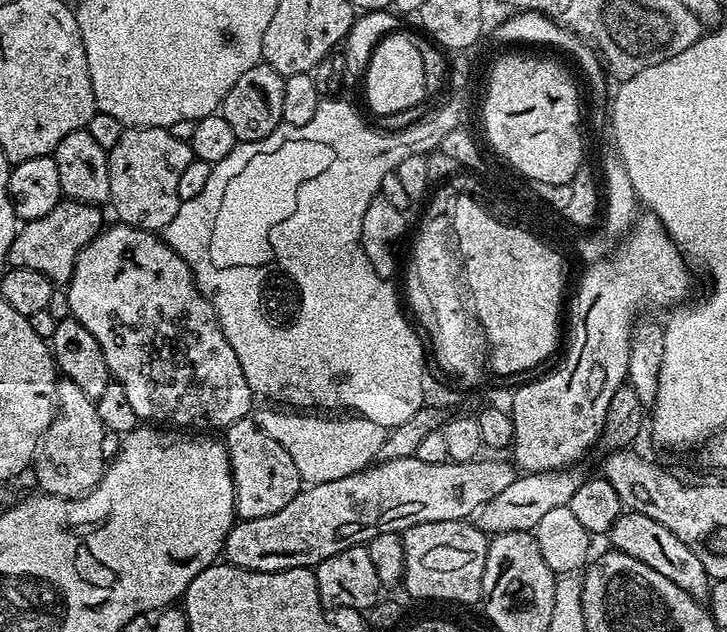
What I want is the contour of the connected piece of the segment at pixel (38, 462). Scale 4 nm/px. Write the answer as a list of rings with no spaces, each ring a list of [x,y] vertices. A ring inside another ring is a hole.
[[[60,378],[56,381],[56,399],[50,426],[40,435],[36,451],[32,454],[31,471],[36,471],[36,484],[41,493],[61,496],[67,500],[85,496],[95,488],[103,475],[100,443],[106,429],[98,418],[95,403],[74,386],[74,382]]]

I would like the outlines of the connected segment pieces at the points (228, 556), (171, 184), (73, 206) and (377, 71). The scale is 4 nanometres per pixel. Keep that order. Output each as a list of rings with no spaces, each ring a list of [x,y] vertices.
[[[414,456],[373,462],[360,472],[334,482],[322,482],[301,487],[300,492],[282,510],[266,514],[266,518],[240,520],[233,523],[228,532],[222,553],[223,559],[235,568],[249,568],[251,572],[281,572],[291,568],[311,568],[326,558],[338,554],[355,544],[367,545],[378,534],[403,533],[410,526],[422,522],[446,522],[447,520],[468,520],[475,515],[490,498],[502,494],[518,475],[517,469],[507,459],[484,460],[477,458],[465,464],[445,462],[431,464]]]
[[[125,127],[124,133],[118,138],[118,142],[114,142],[114,146],[107,149],[108,153],[108,169],[110,170],[110,194],[108,200],[112,208],[116,211],[115,219],[122,224],[128,224],[131,228],[141,228],[147,232],[159,233],[170,222],[170,218],[174,218],[174,214],[178,214],[180,209],[180,199],[178,198],[178,178],[182,175],[182,170],[186,170],[186,166],[190,166],[192,161],[192,146],[189,141],[174,138],[171,130],[166,128],[130,128]]]
[[[61,199],[50,214],[42,218],[25,220],[17,227],[16,237],[8,251],[8,264],[14,268],[29,268],[42,274],[53,285],[64,286],[72,278],[78,254],[102,230],[101,209],[95,204],[83,204],[81,200]]]
[[[397,30],[381,38],[374,46],[368,68],[365,70],[364,100],[372,112],[380,116],[396,116],[399,112],[408,112],[424,100],[424,91],[428,88],[428,76],[424,73],[424,56],[420,48],[404,33]]]

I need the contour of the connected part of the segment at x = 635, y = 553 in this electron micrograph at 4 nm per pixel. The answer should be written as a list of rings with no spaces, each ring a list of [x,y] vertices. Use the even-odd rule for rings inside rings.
[[[625,511],[614,522],[614,526],[606,534],[606,540],[609,540],[611,547],[618,552],[630,554],[630,558],[638,558],[638,562],[646,562],[650,570],[658,570],[665,578],[670,578],[674,586],[679,586],[681,590],[686,590],[690,598],[701,602],[707,601],[708,589],[710,587],[710,577],[708,571],[702,566],[698,559],[698,554],[678,538],[662,522],[654,522],[654,518],[646,518],[646,514]]]

